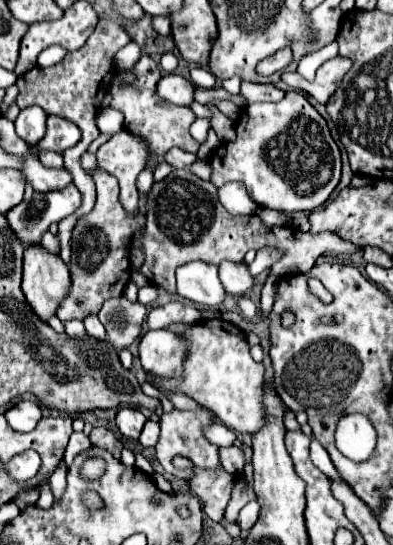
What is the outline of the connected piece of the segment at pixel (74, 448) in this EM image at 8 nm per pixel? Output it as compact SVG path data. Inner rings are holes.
M74 431L72 437L70 437L70 441L68 441L66 453L64 453L64 461L66 461L66 465L72 463L72 459L74 459L76 453L80 453L80 451L84 451L84 449L88 449L88 447L90 447L90 439L88 439L88 435L84 435L84 431L80 431L80 433Z

